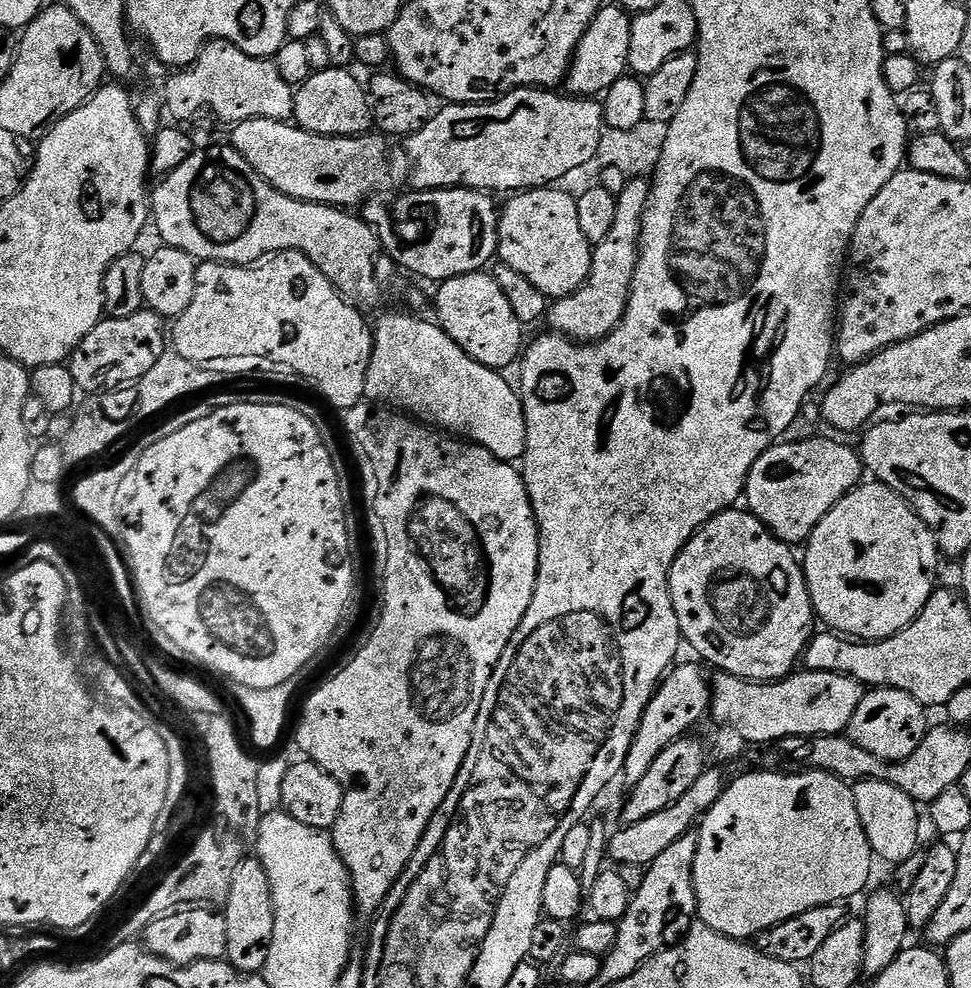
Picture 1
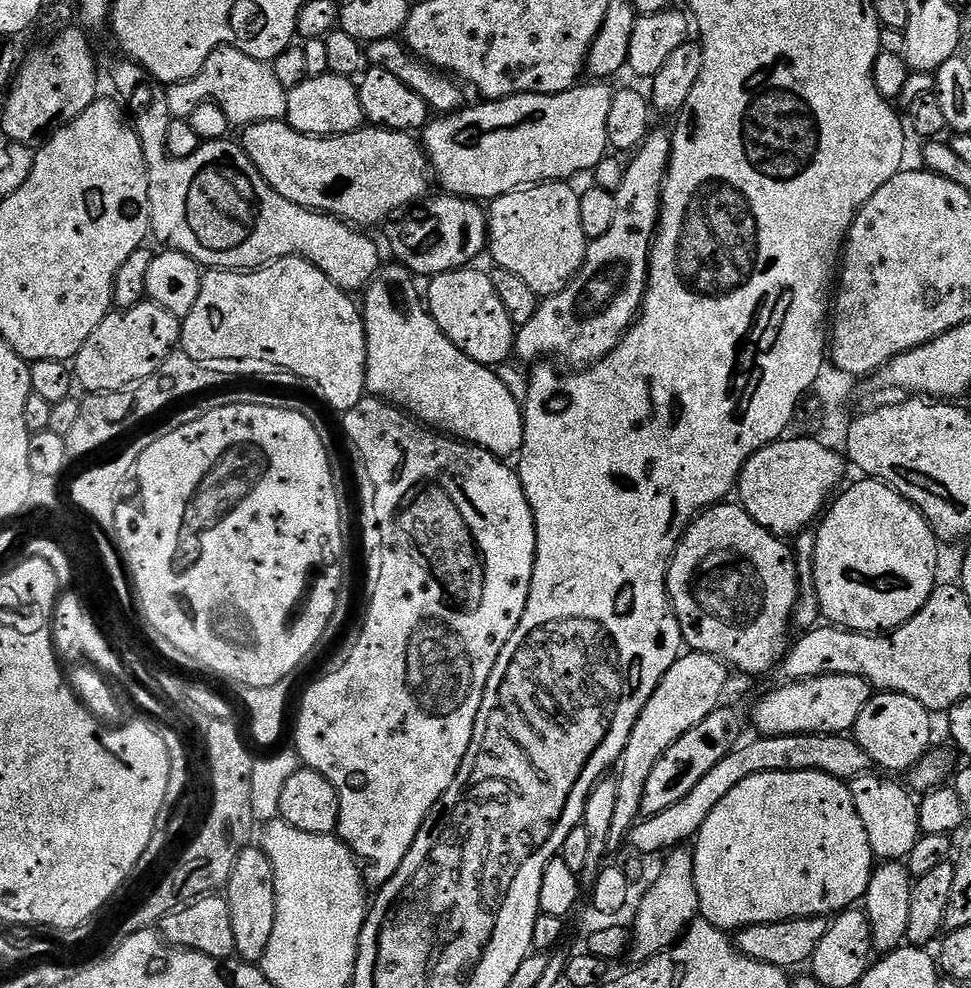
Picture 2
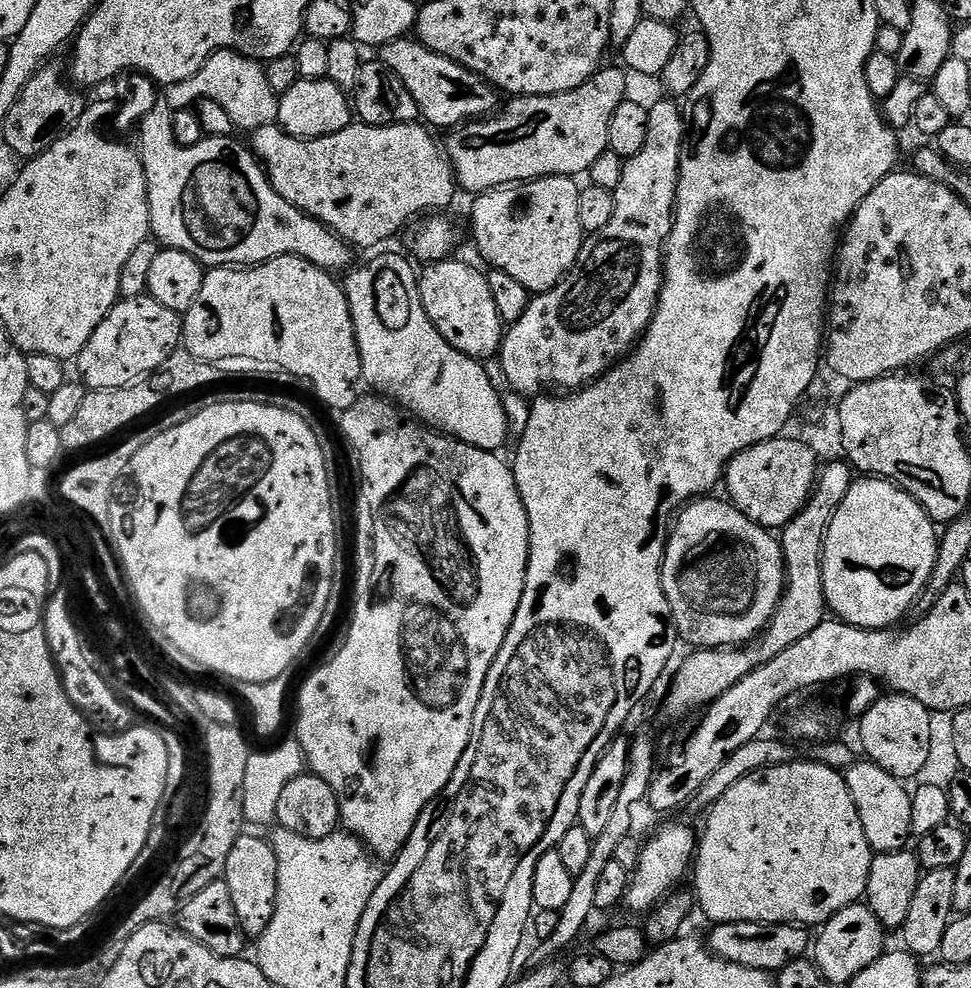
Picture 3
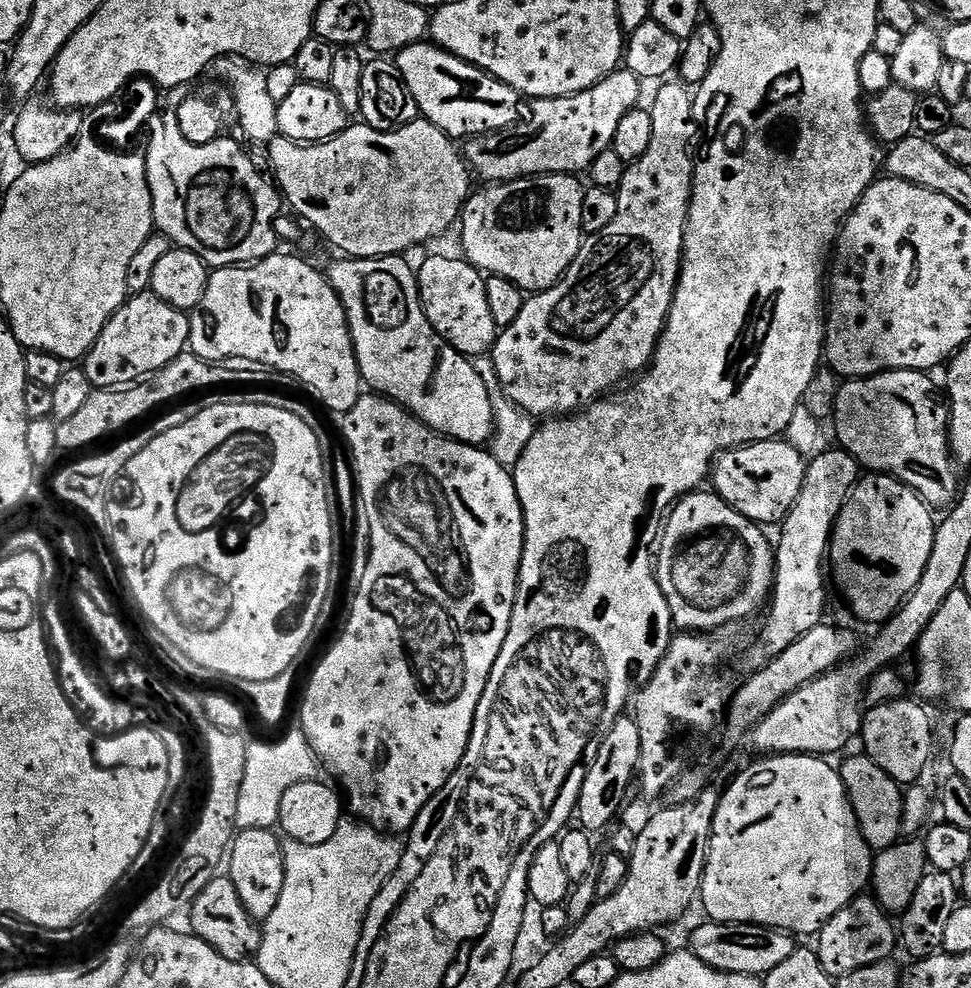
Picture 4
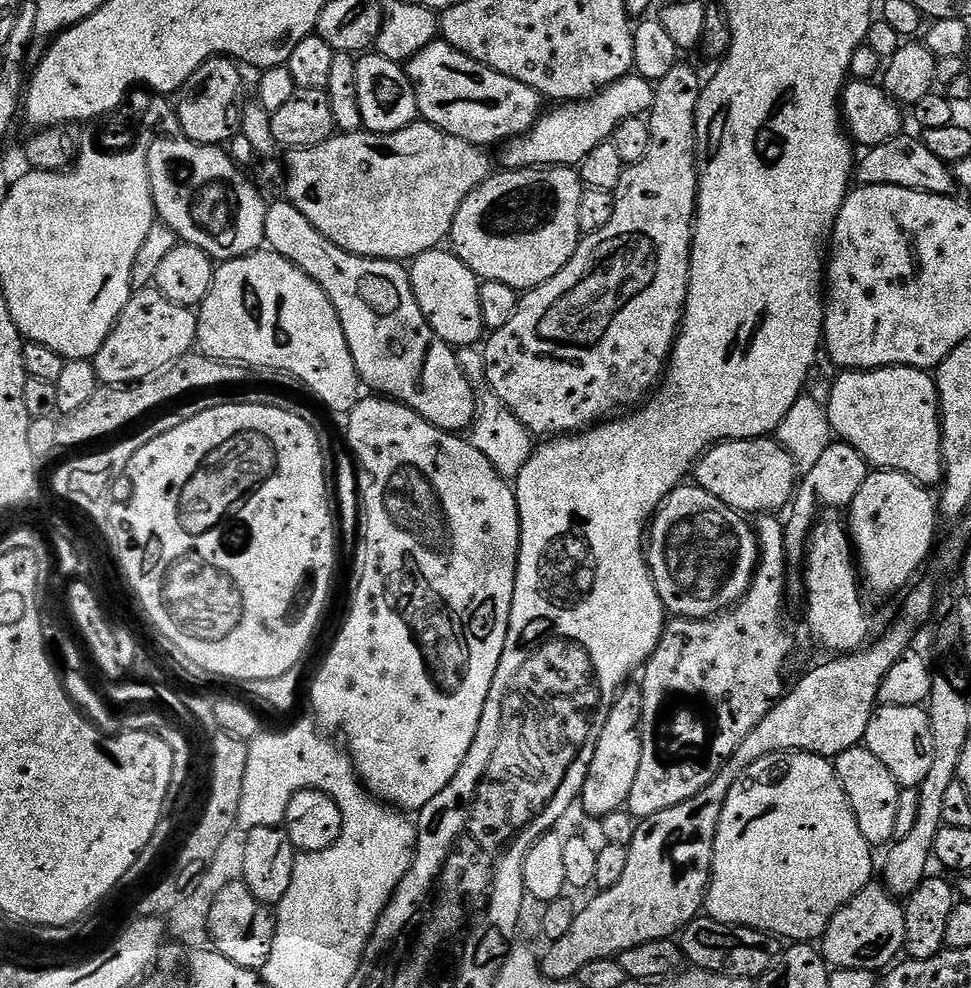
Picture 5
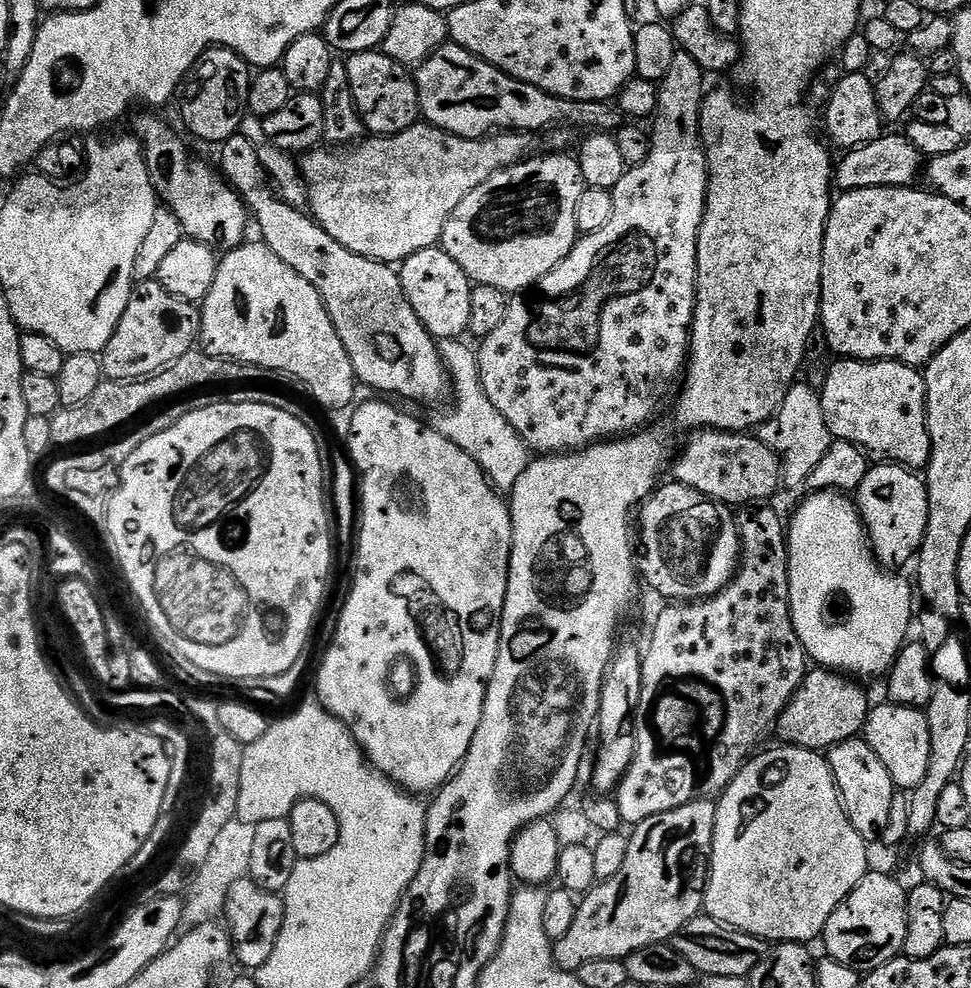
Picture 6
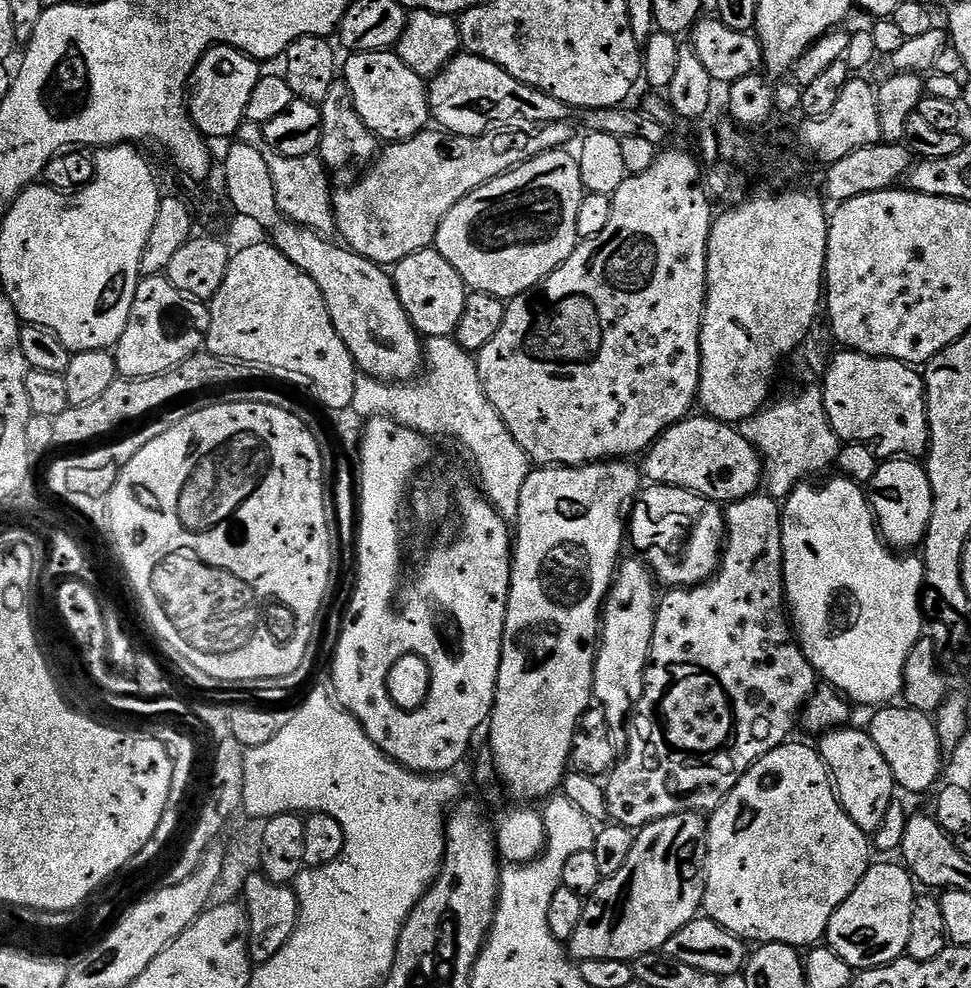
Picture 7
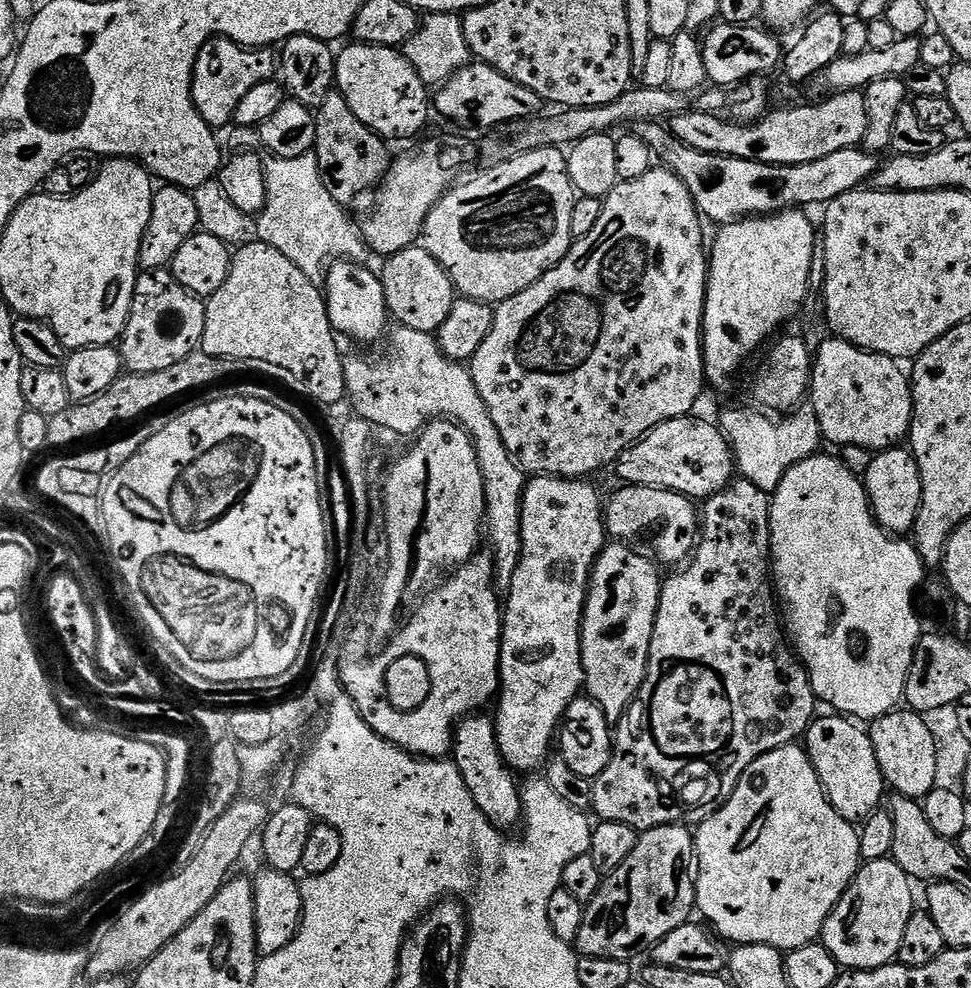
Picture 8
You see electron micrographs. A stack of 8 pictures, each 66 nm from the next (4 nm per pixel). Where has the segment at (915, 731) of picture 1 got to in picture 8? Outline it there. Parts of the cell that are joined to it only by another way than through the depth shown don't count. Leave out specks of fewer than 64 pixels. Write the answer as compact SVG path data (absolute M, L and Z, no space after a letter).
M911 710L887 712L882 718L871 721L870 735L874 742L874 754L878 754L878 766L884 775L885 785L893 793L923 801L924 796L936 787L936 746L921 713Z

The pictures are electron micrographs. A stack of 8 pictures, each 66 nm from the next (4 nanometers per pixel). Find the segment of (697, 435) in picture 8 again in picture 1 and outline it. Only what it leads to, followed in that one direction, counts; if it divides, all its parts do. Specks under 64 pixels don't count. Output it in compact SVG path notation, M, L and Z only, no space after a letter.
M807 440L806 442L794 442L785 444L777 442L773 448L766 450L748 475L748 486L746 489L746 508L753 512L773 536L784 541L789 546L803 545L811 536L813 528L830 514L830 510L843 498L847 492L852 492L861 483L866 469L861 461L859 451L855 447L847 448L836 440Z

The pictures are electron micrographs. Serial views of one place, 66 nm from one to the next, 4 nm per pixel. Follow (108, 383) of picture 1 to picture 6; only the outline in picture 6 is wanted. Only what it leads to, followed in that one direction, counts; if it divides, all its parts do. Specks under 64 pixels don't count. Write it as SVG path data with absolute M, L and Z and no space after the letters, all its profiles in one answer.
M147 280L141 284L136 284L130 294L130 302L126 302L126 314L122 314L122 322L118 322L118 330L106 342L104 351L99 353L100 369L105 377L110 380L142 380L149 376L155 376L158 372L163 372L182 354L193 351L197 347L200 338L200 308L191 300L183 300L170 290L166 290L157 280Z

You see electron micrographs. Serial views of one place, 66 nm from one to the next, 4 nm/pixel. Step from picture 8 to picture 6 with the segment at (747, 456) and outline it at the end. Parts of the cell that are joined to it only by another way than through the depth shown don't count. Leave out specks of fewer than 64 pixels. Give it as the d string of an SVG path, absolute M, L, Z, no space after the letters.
M803 382L793 383L776 415L760 425L756 436L775 452L781 465L783 485L792 488L807 481L834 439L826 426L819 391Z

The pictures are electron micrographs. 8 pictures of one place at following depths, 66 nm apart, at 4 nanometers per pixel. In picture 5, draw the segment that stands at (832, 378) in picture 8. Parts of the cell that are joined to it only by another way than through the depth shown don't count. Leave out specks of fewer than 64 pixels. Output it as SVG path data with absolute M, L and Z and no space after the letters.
M919 368L841 371L826 409L831 431L843 443L854 446L873 469L901 472L925 486L943 481L940 395L936 393L935 379L927 371Z

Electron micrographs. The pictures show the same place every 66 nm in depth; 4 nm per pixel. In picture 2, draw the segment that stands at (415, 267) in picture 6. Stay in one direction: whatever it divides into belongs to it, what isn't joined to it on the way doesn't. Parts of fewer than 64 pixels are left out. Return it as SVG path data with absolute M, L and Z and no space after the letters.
M476 266L456 268L431 277L427 284L428 313L462 354L490 369L513 359L517 329L510 322L510 314L506 314L506 306L502 306L502 298L498 298L498 290L494 290L494 282L487 271L479 272Z

